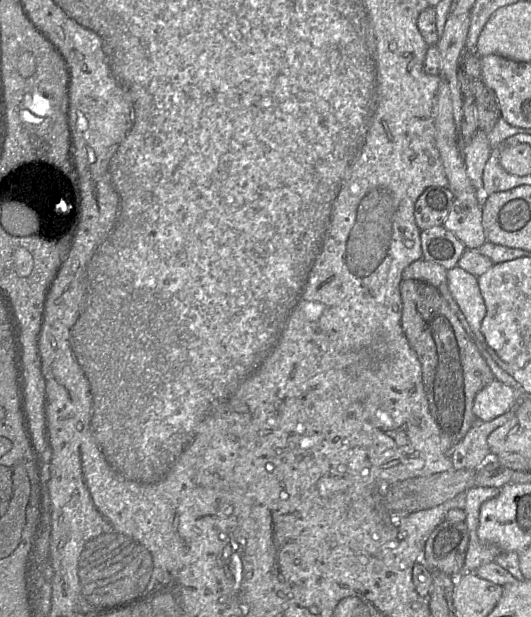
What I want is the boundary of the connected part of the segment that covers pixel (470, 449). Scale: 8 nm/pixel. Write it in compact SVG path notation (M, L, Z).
M515 408L509 410L508 412L496 417L495 419L487 422L476 422L462 439L462 441L457 444L451 452L451 459L453 464L453 469L479 469L484 463L492 458L491 451L489 449L487 439L492 431L496 428L506 424L514 416Z

